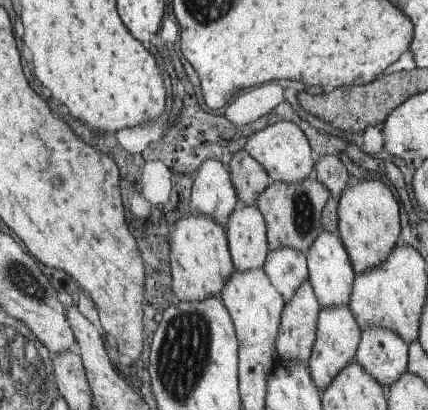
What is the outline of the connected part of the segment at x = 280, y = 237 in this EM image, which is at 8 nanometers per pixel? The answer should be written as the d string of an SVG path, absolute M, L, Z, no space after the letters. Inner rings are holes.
M315 175L298 181L298 183L271 182L256 201L260 213L267 219L268 245L270 249L292 247L306 255L316 237L322 233L322 209L328 201L328 189L318 181Z

